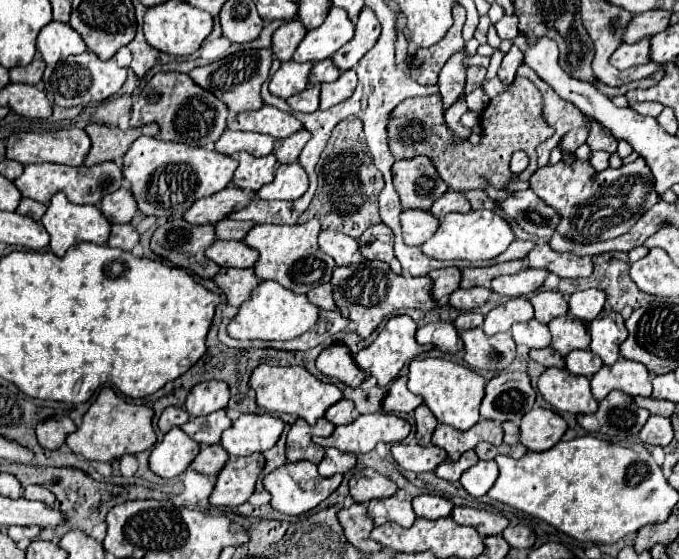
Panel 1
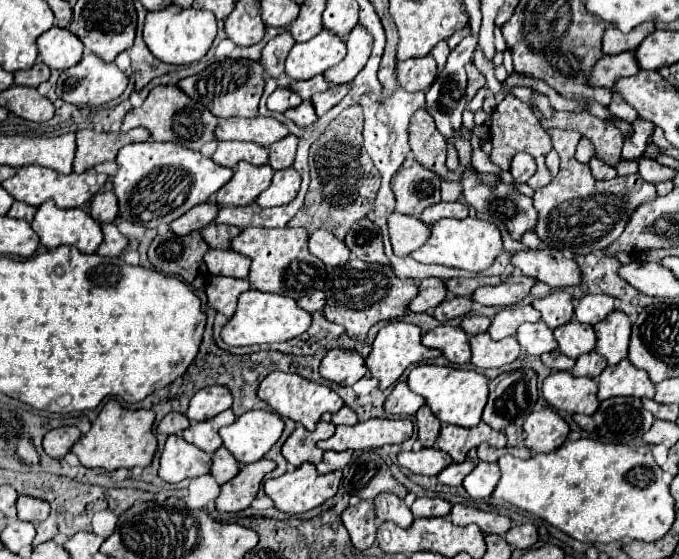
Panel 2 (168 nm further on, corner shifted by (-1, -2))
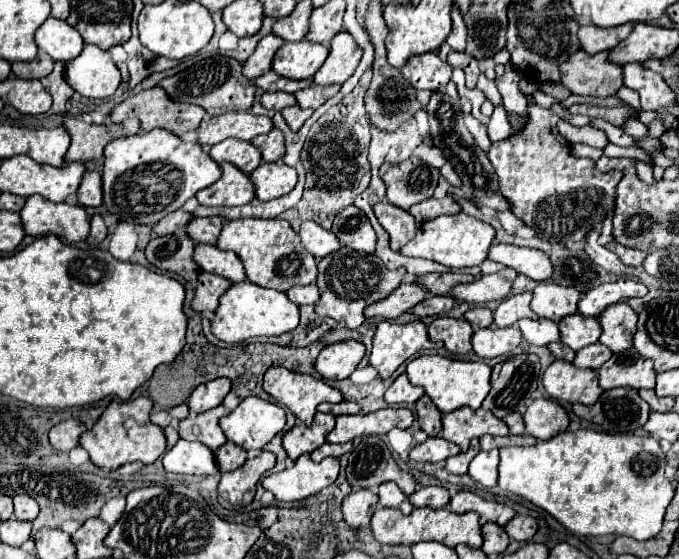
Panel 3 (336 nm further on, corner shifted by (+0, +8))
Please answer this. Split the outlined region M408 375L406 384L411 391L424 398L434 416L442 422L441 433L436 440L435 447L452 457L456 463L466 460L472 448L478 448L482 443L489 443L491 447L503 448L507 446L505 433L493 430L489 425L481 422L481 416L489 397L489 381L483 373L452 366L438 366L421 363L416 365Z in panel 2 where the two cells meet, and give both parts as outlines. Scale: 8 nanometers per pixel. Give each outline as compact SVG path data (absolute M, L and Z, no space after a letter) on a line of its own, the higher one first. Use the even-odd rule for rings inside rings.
M421 363L416 365L408 375L406 384L411 391L424 398L434 416L446 425L459 427L476 427L481 422L481 416L489 397L489 381L483 373L452 366L438 366Z
M484 422L471 428L446 425L441 427L435 447L446 452L454 462L459 464L466 460L472 448L478 448L482 443L489 443L491 447L503 448L507 446L507 438L505 433L493 430Z

